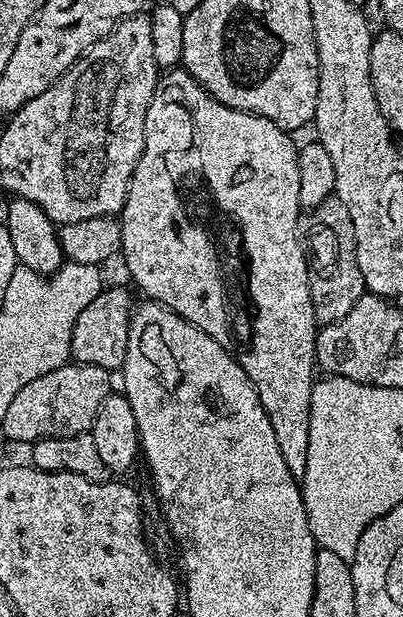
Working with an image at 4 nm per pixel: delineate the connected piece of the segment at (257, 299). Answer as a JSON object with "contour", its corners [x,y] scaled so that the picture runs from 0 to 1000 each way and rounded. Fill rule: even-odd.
{"contour":[[[457,109],[402,117],[390,126],[390,139],[365,173],[355,245],[320,292],[310,334],[295,347],[303,371],[298,415],[310,417],[313,439],[330,447],[333,459],[360,473],[357,480],[367,486],[414,496],[427,507],[442,507],[447,514],[464,517],[464,524],[494,530],[494,536],[524,543],[524,549],[533,549],[533,556],[553,561],[586,582],[593,595],[603,595],[643,640],[643,653],[653,653],[653,666],[663,666],[663,679],[672,679],[672,699],[682,699],[682,713],[692,716],[692,733],[702,737],[702,750],[712,750],[712,763],[722,763],[727,775],[744,776],[762,763],[762,718],[772,705],[772,634],[782,622],[777,598],[782,605],[792,528],[772,491],[759,405],[752,402],[749,386],[747,391],[737,386],[737,371],[742,378],[742,360],[752,352],[742,329],[742,235],[717,222],[725,220],[710,211],[682,206],[672,193],[653,193],[630,183],[605,183],[543,167],[543,160],[524,156]]]}

